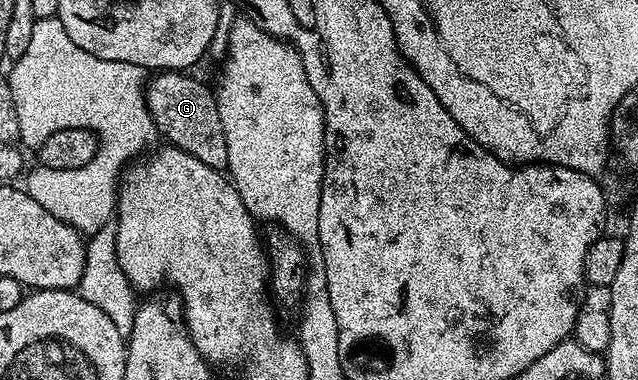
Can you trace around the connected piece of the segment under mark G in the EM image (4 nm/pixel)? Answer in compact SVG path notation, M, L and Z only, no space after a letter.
M160 70L147 81L148 115L151 123L173 147L194 154L214 170L227 173L230 150L226 146L226 130L222 130L222 114L218 114L216 93L184 70Z

